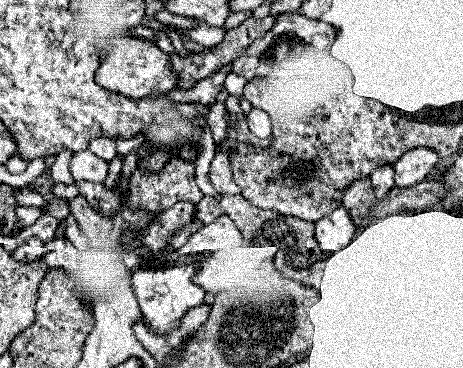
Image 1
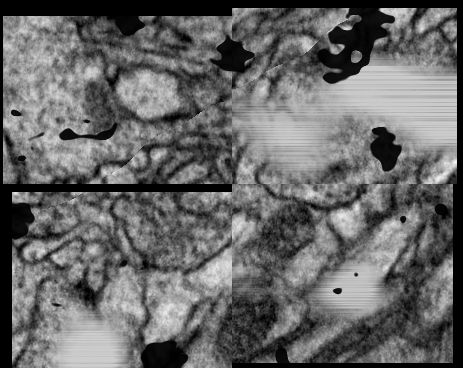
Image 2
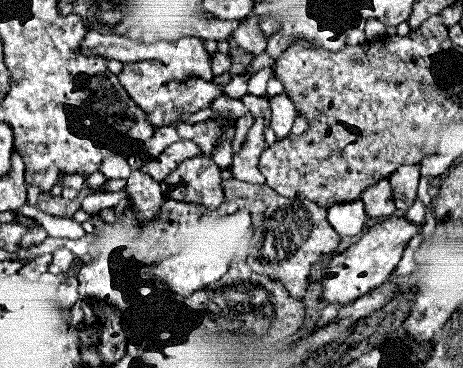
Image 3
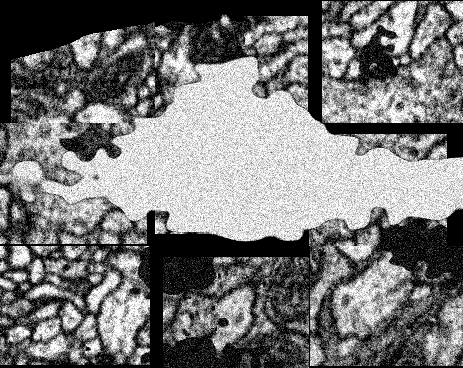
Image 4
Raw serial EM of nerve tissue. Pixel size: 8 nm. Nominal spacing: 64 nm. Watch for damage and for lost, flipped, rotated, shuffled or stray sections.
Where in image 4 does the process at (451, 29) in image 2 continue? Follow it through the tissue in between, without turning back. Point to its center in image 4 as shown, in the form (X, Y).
(458, 32)

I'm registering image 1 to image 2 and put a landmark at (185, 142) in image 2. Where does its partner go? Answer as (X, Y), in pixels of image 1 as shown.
(151, 133)

